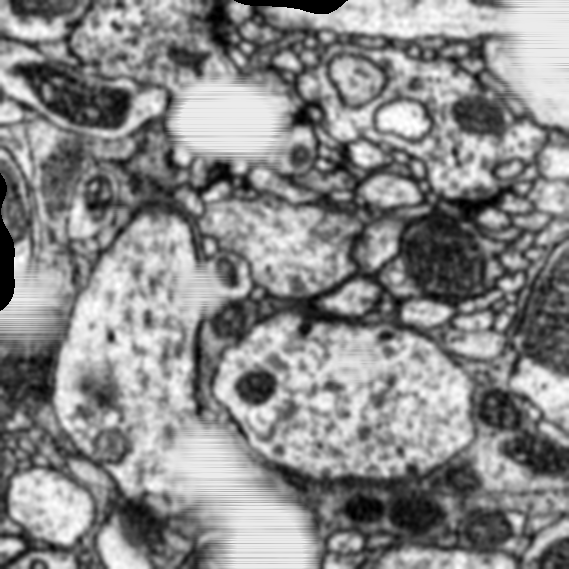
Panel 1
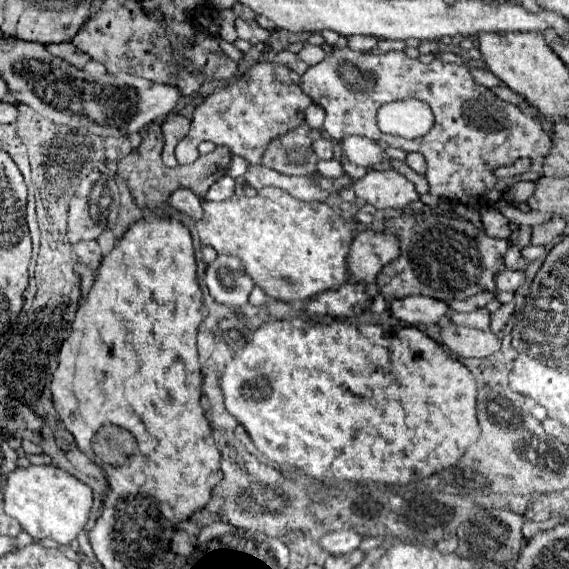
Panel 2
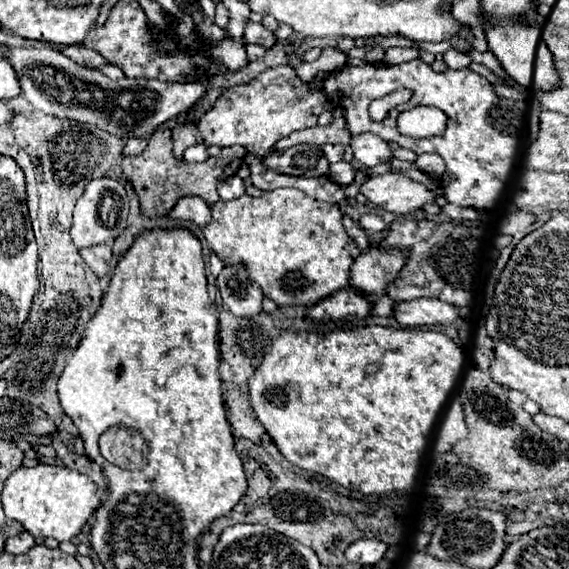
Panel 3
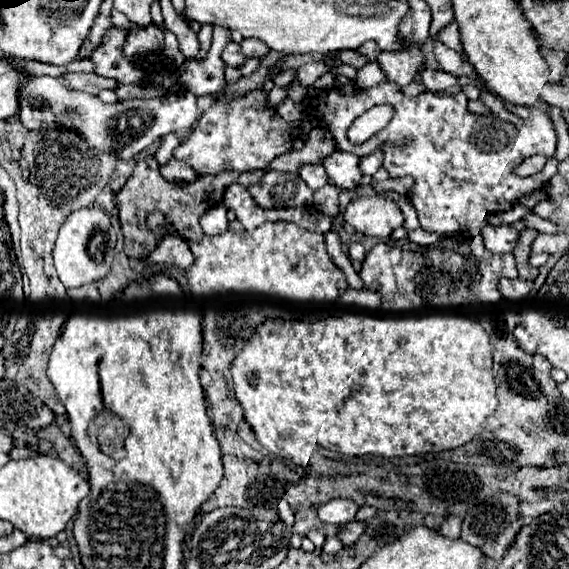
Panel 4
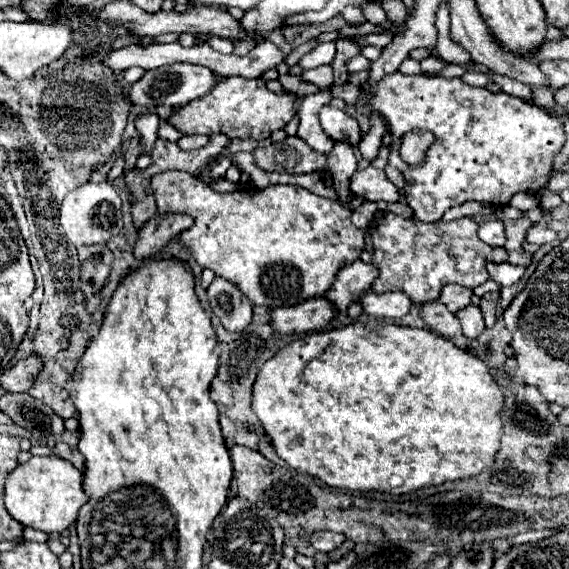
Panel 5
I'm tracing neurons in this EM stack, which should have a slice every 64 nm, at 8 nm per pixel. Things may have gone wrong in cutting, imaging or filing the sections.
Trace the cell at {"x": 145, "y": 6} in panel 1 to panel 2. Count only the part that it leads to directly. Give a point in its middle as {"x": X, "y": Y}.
{"x": 157, "y": 38}

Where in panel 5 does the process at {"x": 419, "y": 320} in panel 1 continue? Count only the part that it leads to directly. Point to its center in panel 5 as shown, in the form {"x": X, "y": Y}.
{"x": 390, "y": 306}

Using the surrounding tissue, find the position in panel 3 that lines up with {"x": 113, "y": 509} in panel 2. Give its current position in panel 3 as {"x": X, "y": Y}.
{"x": 121, "y": 511}

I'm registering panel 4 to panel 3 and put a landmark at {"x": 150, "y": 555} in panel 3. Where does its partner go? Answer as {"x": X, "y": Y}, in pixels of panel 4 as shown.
{"x": 132, "y": 550}

